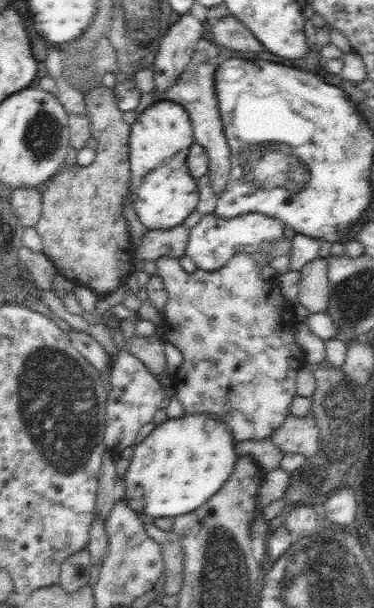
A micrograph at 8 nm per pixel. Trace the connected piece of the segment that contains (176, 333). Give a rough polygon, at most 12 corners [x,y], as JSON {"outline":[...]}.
{"outline":[[253,250],[156,261],[185,413],[270,438],[307,361]]}

